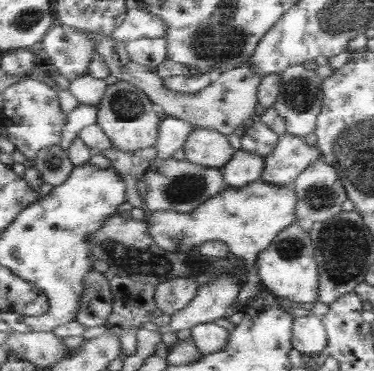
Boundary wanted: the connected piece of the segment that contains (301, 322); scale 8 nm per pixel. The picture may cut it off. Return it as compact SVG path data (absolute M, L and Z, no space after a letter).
M311 313L294 321L294 348L301 354L324 354L327 344L326 324L320 316Z

